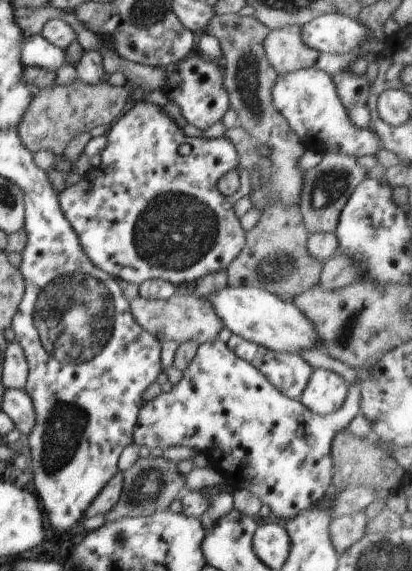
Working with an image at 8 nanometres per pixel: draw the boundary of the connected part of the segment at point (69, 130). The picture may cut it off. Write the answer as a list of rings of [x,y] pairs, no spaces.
[[[79,78],[73,84],[36,90],[16,132],[22,144],[33,154],[43,150],[63,156],[68,143],[79,134],[89,133],[100,125],[111,125],[121,117],[129,96],[129,88],[110,86],[107,82],[85,85]]]

